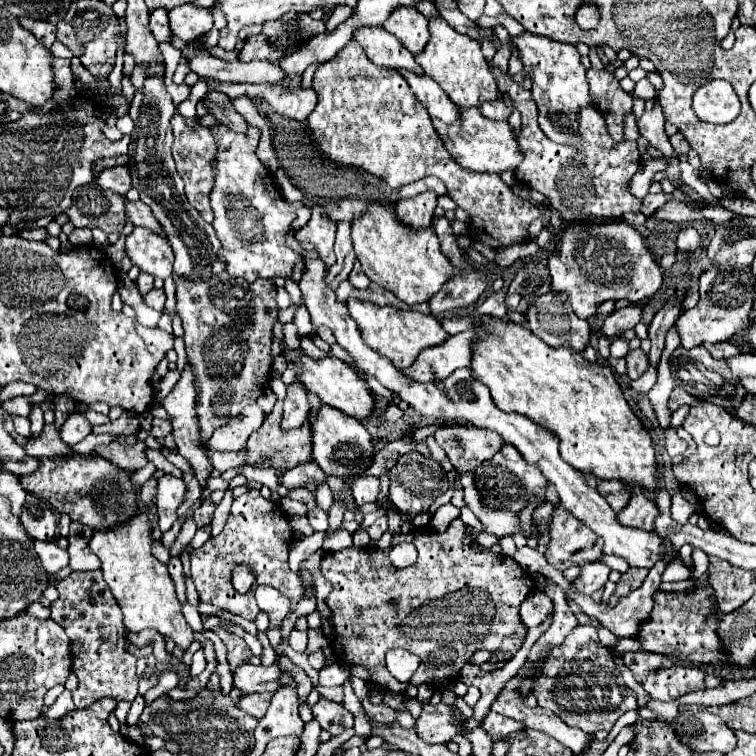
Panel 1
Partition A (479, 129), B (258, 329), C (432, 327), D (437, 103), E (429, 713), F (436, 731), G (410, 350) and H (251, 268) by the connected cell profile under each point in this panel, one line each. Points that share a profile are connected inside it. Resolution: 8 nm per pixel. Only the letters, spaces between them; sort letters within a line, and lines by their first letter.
A
B
C G
D
E F
H

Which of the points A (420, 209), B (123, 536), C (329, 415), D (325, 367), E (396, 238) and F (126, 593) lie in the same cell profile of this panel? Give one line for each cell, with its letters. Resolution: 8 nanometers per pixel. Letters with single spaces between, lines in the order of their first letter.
A
B F
C
D
E

